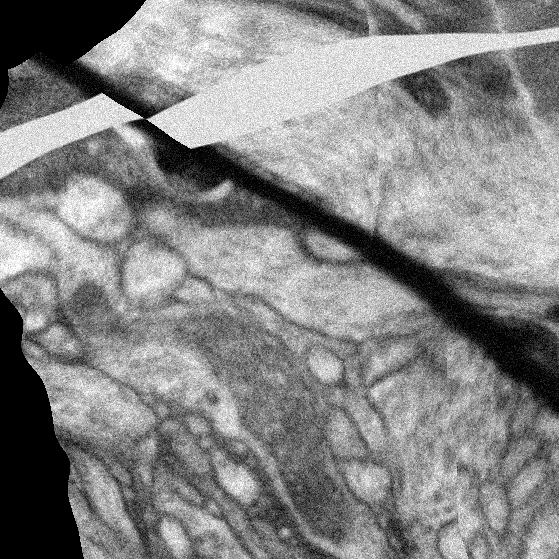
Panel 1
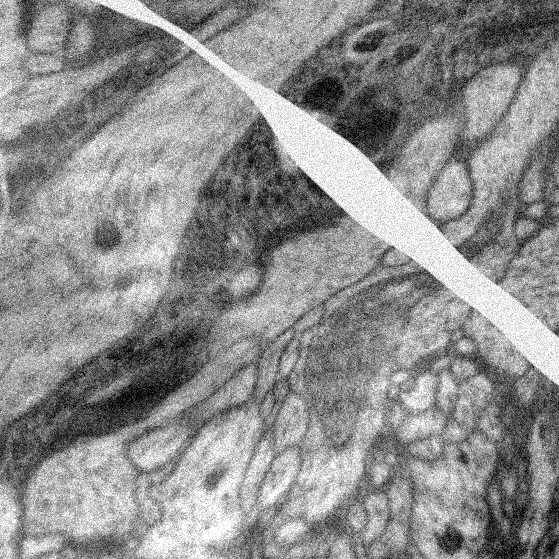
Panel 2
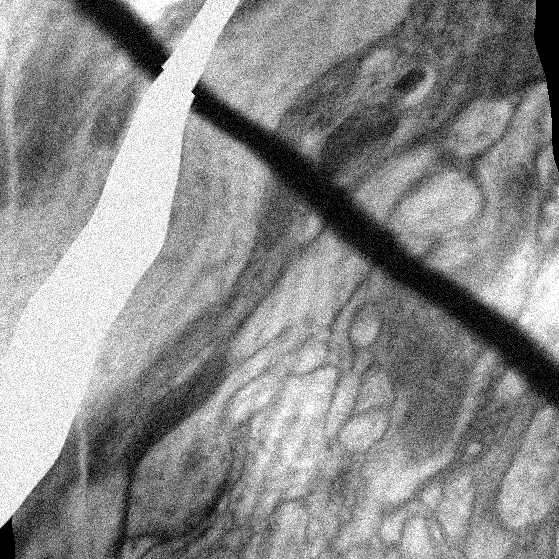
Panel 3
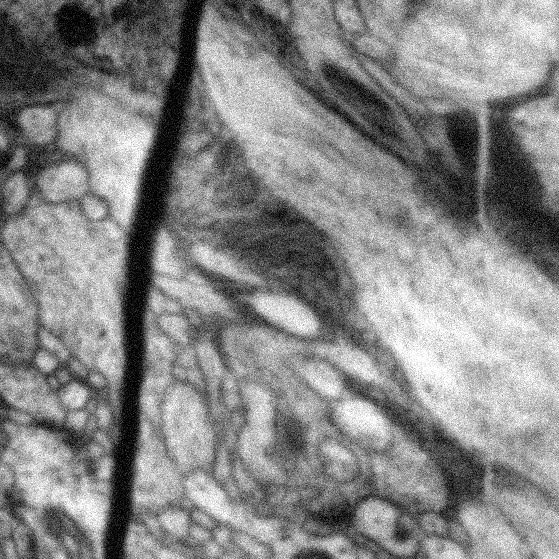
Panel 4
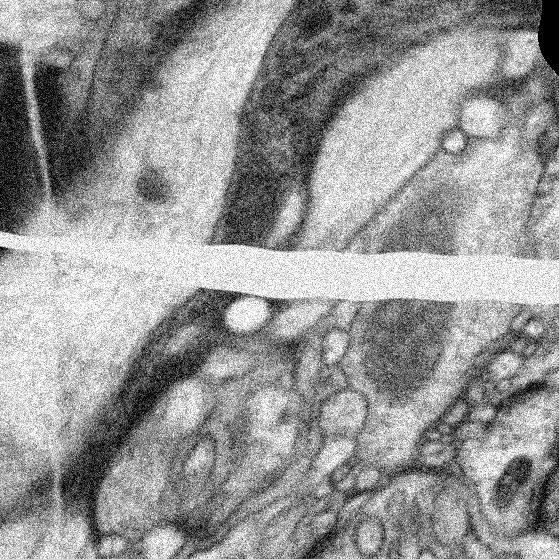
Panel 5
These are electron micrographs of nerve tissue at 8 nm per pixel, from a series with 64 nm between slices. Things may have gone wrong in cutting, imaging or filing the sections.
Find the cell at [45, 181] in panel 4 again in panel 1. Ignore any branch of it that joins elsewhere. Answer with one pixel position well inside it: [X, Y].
[154, 277]

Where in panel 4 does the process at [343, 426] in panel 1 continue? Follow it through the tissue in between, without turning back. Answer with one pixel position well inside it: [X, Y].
[188, 426]

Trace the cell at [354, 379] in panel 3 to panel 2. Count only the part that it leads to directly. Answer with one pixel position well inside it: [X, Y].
[261, 460]

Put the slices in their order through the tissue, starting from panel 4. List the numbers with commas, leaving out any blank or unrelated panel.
4, 5, 2, 3, 1

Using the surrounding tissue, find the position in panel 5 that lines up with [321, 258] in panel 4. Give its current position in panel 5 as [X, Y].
[233, 215]

